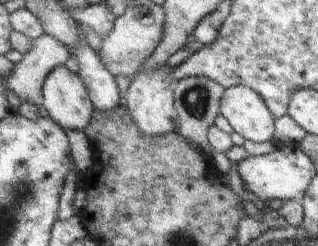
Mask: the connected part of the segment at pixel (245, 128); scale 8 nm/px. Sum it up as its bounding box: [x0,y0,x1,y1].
[220,85,275,143]

